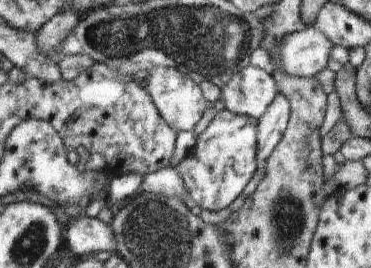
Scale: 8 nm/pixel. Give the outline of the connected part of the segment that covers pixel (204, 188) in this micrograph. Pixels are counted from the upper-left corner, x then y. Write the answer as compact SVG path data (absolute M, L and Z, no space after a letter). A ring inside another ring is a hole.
M222 109L222 111L215 113L208 127L197 136L196 145L173 169L180 175L185 189L192 197L192 201L201 210L220 211L229 207L242 194L250 179L256 174L258 169L257 150L256 121L252 117L234 114L228 109Z

